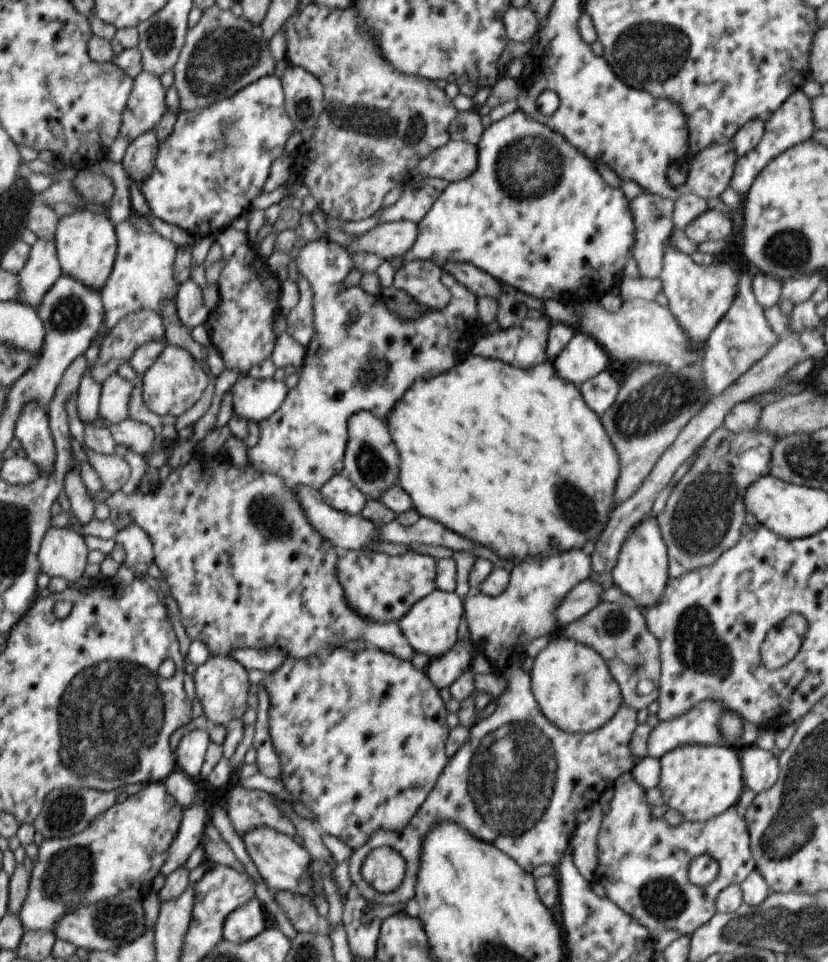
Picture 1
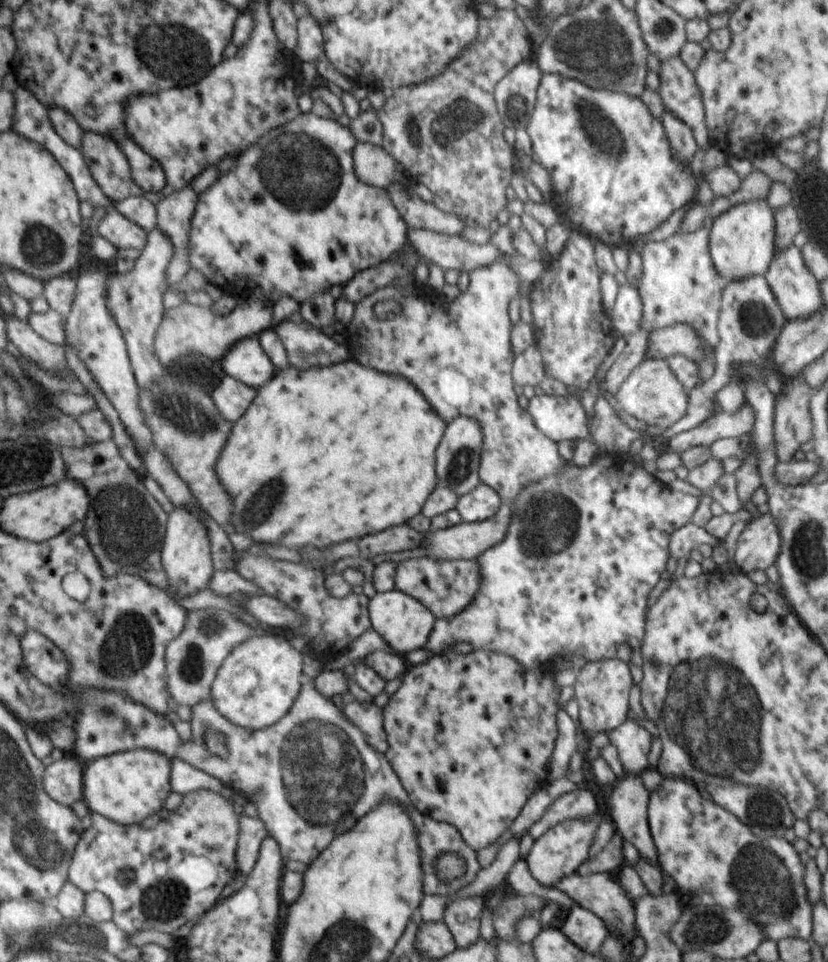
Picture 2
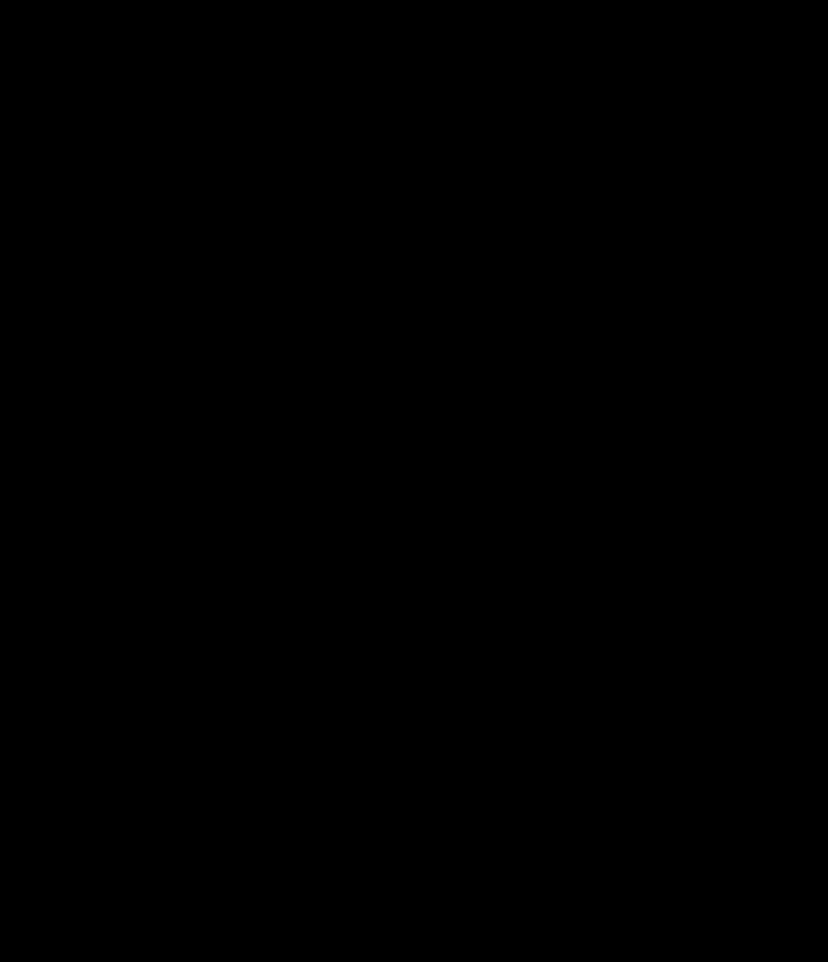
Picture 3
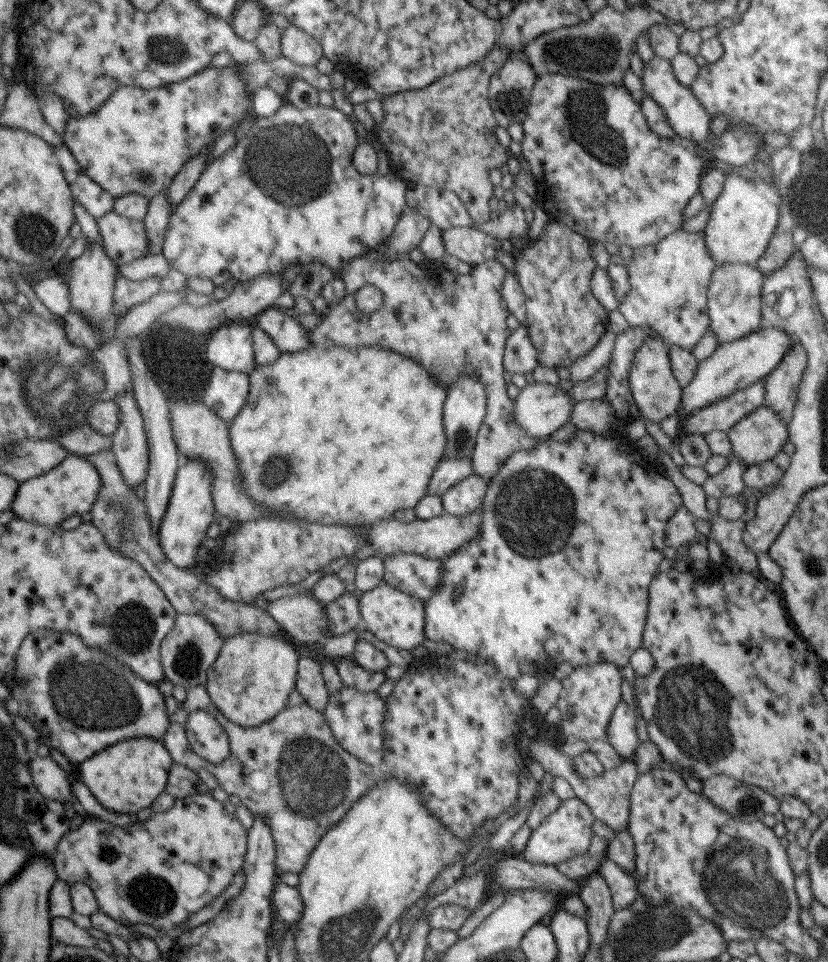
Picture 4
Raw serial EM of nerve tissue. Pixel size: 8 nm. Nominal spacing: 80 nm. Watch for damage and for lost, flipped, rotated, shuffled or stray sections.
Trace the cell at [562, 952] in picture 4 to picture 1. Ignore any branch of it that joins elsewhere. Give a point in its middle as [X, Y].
[245, 924]

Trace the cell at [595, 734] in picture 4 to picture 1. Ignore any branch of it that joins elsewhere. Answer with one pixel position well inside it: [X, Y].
[221, 684]

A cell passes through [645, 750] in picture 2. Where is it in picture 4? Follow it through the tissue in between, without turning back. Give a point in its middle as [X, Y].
[622, 732]

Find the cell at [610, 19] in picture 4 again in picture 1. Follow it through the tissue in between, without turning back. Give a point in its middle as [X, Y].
[224, 53]

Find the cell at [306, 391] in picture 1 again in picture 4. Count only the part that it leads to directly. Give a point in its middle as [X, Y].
[461, 333]

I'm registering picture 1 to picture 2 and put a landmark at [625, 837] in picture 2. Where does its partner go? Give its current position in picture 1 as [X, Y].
[207, 834]

